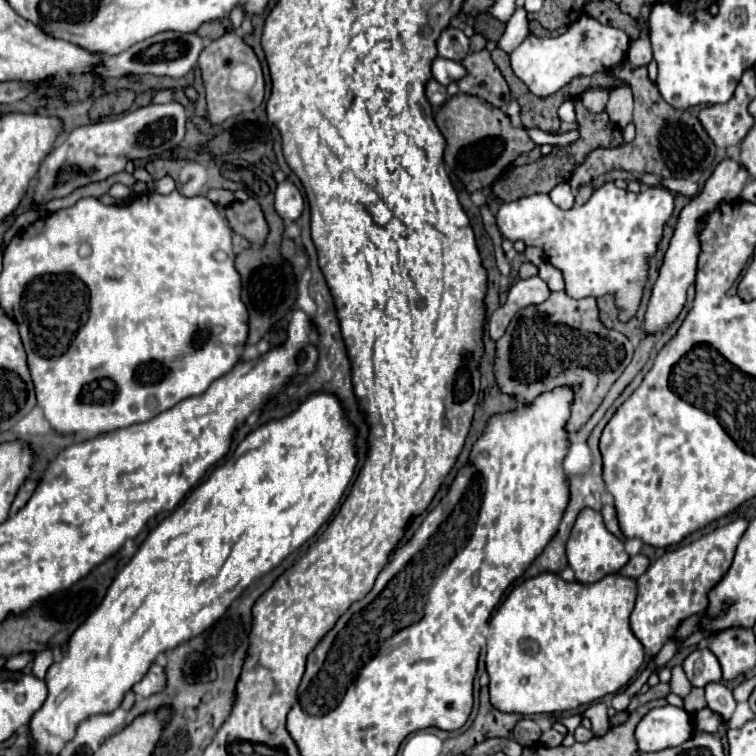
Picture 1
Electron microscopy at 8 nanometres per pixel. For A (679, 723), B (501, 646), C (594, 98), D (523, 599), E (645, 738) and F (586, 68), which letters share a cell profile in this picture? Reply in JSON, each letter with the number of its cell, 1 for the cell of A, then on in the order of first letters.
{"A":1,"B":2,"C":3,"D":2,"E":1,"F":4}

